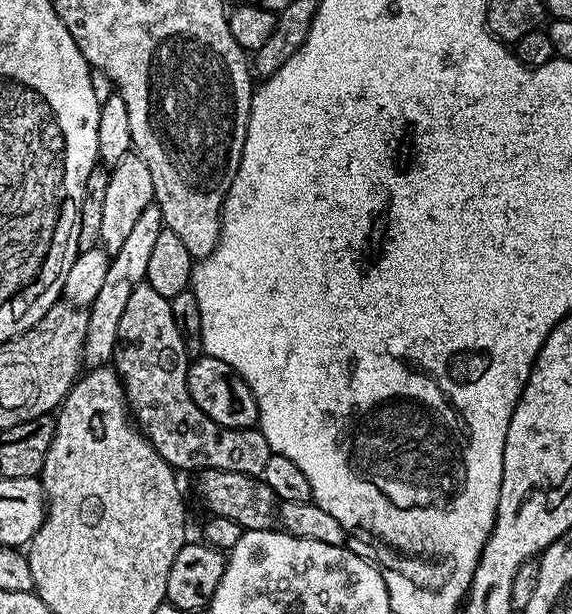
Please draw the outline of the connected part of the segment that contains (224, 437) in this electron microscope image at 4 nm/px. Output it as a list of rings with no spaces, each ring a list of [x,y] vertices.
[[[142,283],[135,287],[135,291],[131,291],[131,299],[123,311],[123,320],[119,322],[115,368],[125,387],[125,399],[137,428],[145,434],[145,438],[155,447],[155,451],[159,451],[159,455],[163,455],[165,462],[172,465],[174,470],[222,469],[260,477],[263,467],[267,467],[267,459],[271,452],[260,428],[228,429],[215,423],[215,419],[203,415],[203,411],[195,407],[195,399],[191,399],[187,391],[187,371],[191,358],[179,335],[179,327],[175,327],[175,315],[171,315],[169,303],[170,298],[159,295],[155,287]]]

